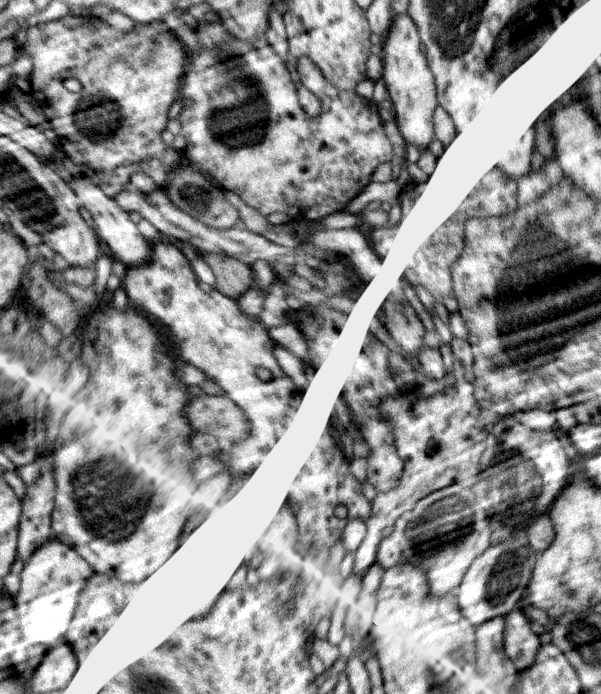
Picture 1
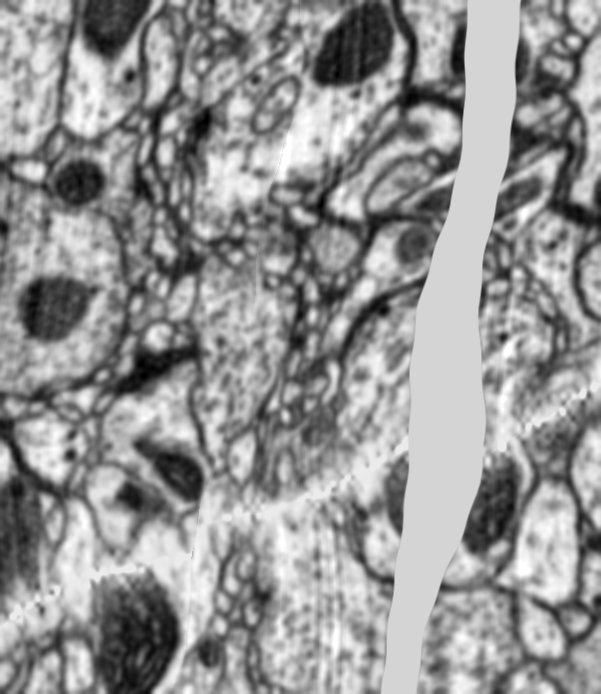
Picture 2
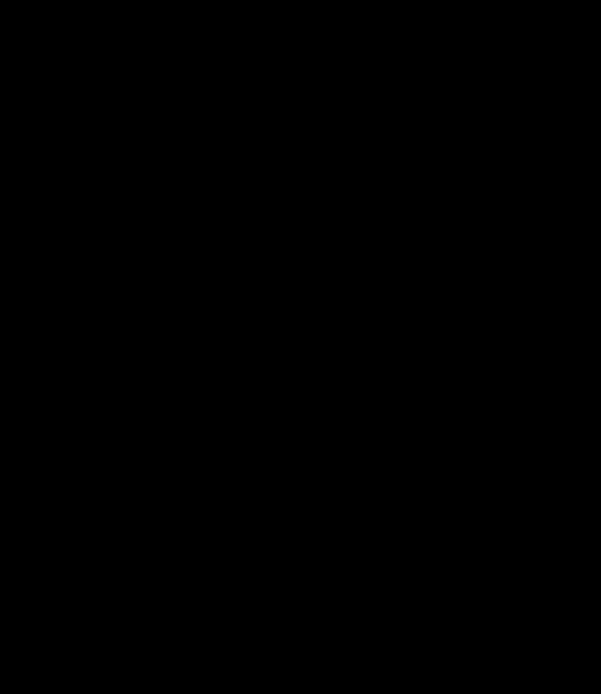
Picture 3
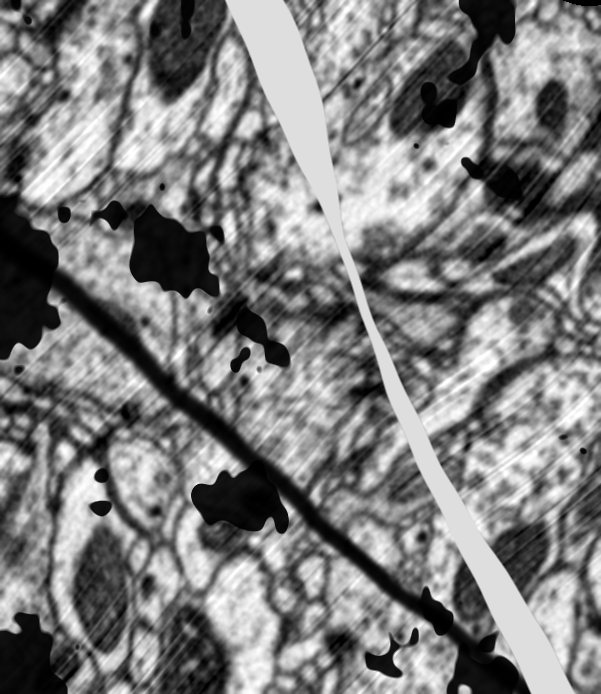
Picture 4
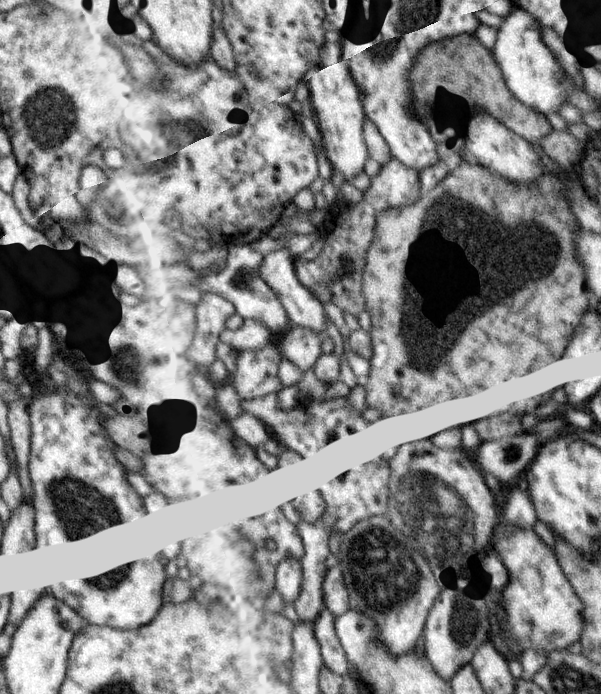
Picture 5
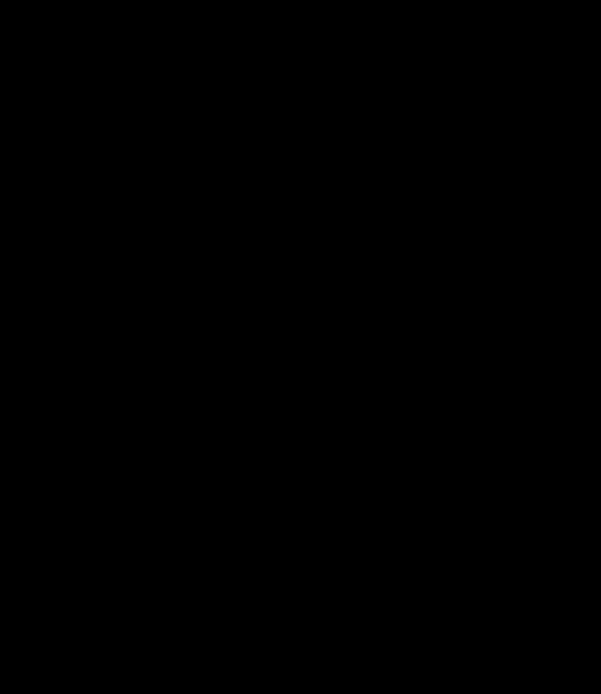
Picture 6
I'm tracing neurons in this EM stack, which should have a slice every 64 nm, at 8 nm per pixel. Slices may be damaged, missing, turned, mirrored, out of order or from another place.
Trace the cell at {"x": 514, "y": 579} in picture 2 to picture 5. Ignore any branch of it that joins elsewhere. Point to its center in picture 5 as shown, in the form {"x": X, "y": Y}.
{"x": 34, "y": 667}

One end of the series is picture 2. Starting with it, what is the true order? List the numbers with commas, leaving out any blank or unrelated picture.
2, 4, 1, 5

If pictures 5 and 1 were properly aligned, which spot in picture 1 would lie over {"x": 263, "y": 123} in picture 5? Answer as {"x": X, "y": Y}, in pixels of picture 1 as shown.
{"x": 345, "y": 111}

